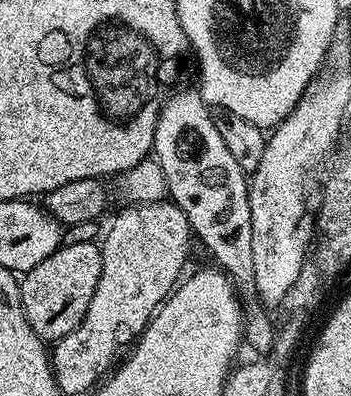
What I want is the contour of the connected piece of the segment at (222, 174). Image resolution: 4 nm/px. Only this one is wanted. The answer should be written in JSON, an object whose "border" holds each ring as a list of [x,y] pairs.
{"border":[[[199,92],[193,94],[175,94],[162,103],[155,129],[154,157],[157,159],[167,181],[170,201],[185,212],[191,225],[191,233],[203,241],[203,246],[216,258],[218,265],[236,283],[250,283],[255,277],[253,268],[253,224],[249,212],[248,175],[243,173],[240,164],[234,160],[228,145],[222,140],[211,115],[212,107],[207,104]]]}

